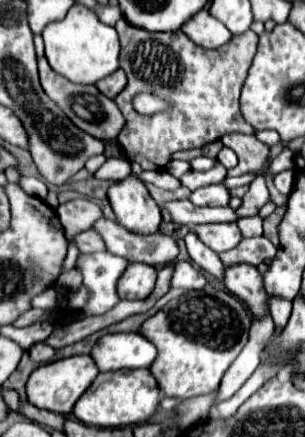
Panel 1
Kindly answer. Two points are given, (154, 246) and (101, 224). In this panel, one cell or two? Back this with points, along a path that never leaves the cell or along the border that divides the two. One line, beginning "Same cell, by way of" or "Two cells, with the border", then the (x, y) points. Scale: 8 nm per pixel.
Same cell, by way of (128, 238)

